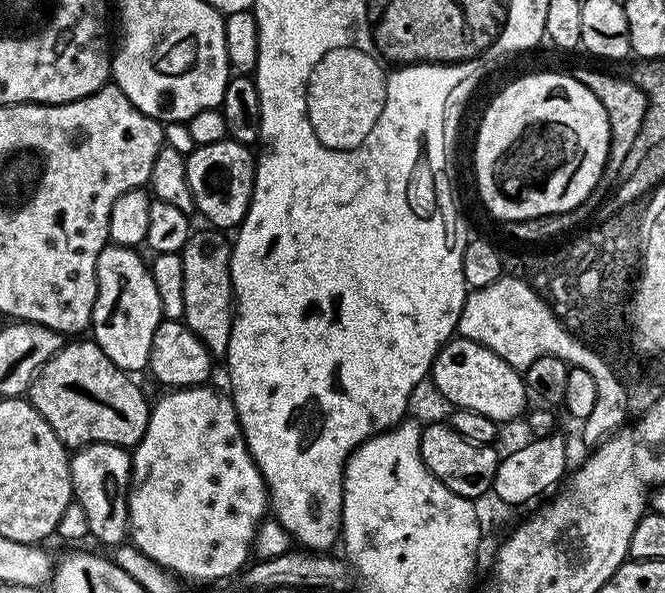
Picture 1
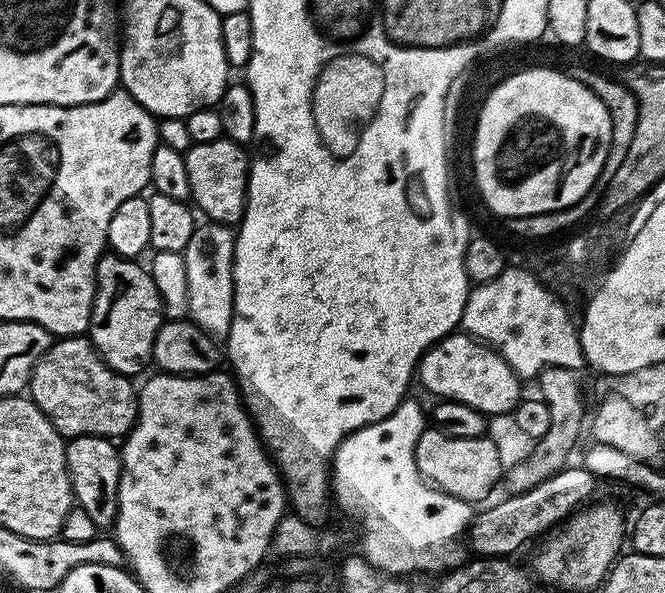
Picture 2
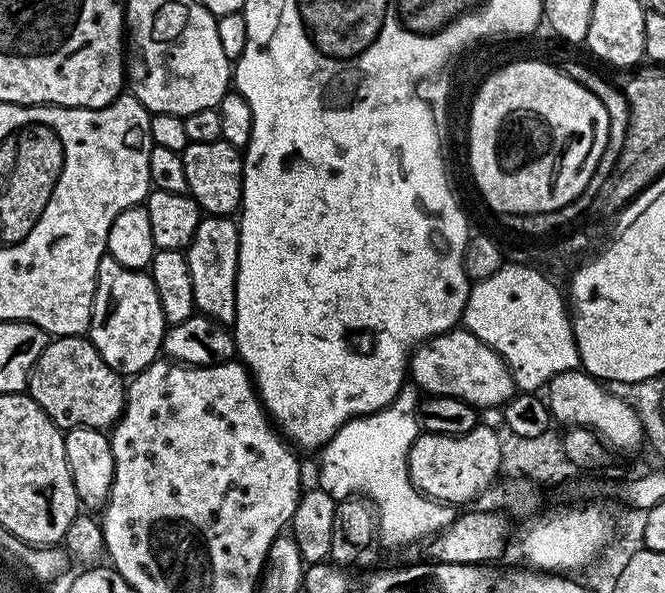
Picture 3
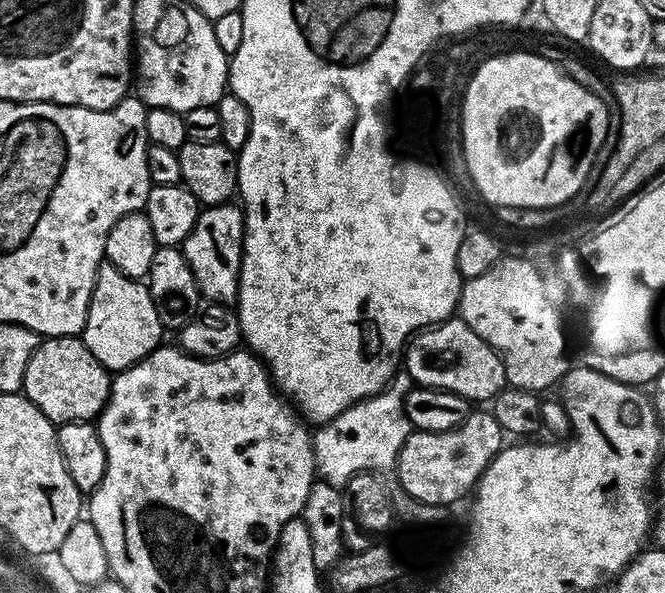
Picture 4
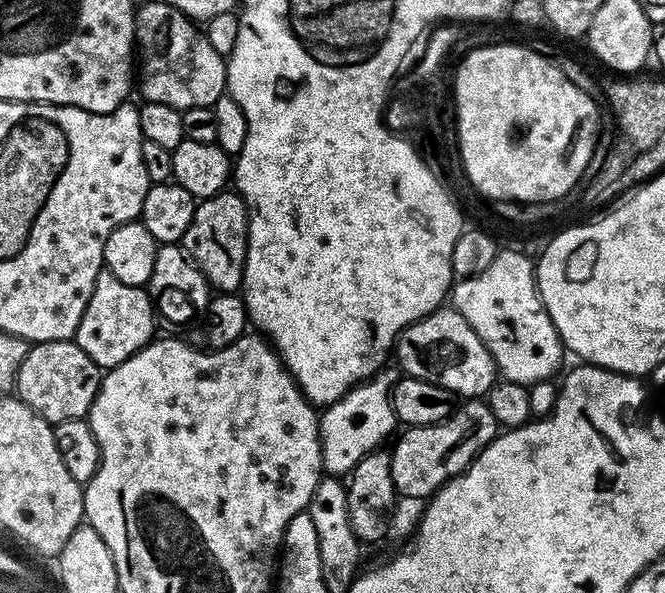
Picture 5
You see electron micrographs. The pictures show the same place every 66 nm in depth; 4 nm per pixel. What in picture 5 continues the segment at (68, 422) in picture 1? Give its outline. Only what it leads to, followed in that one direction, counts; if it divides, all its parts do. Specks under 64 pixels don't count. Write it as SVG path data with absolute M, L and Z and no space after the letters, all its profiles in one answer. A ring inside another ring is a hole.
M75 339L33 343L16 375L15 395L30 410L55 426L67 420L83 420L100 389L102 370L76 345Z

